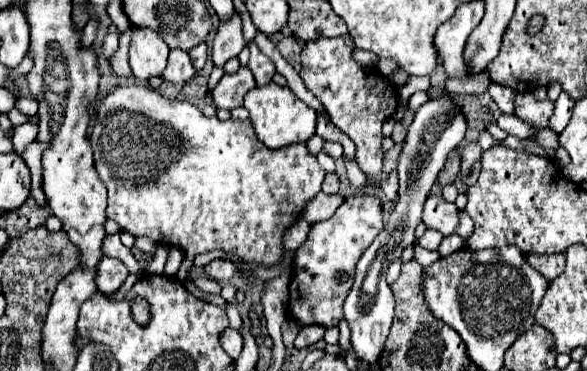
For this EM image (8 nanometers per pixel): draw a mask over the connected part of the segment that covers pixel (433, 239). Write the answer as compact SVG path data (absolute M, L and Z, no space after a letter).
M425 231L425 235L419 239L419 245L421 247L425 247L425 249L429 249L429 251L435 251L439 245L441 245L441 239L443 239L443 235L439 235L439 231Z

